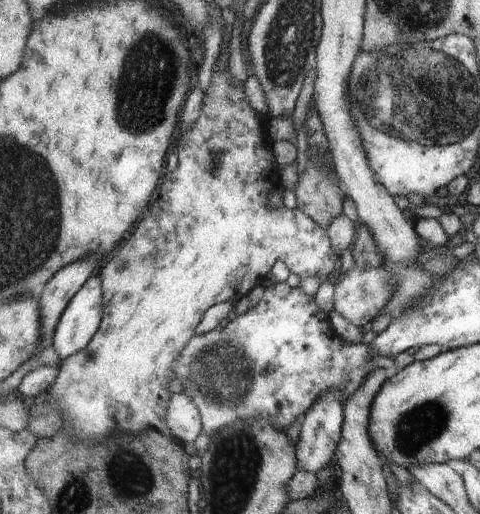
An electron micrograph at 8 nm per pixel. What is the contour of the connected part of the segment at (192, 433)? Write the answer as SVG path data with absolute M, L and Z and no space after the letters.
M174 394L168 410L166 410L166 422L170 426L172 438L178 442L186 444L196 444L200 436L204 434L204 422L202 422L202 412L198 406L186 396L186 394Z

